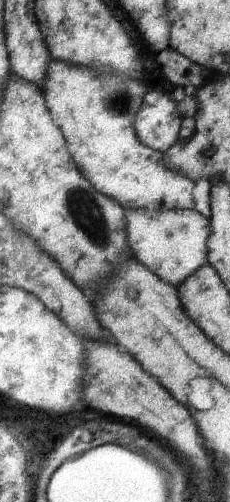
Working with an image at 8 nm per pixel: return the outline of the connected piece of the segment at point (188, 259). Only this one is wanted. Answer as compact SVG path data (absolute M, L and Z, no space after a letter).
M126 208L125 232L132 258L172 287L178 287L201 265L207 263L207 241L211 222L195 209L149 212Z

